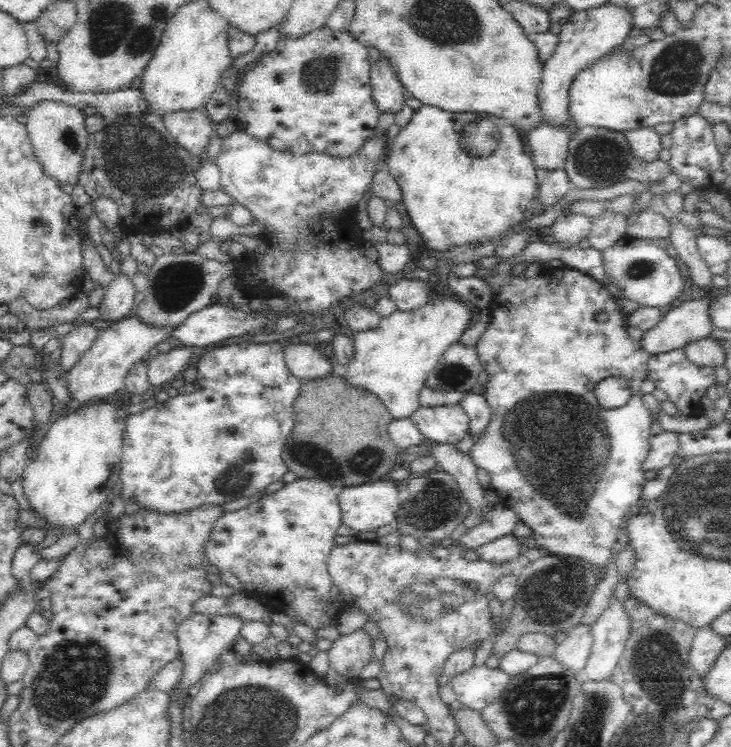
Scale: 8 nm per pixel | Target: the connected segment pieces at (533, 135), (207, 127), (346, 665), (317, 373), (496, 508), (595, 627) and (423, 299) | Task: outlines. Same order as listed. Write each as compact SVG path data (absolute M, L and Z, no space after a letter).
M540 125L526 135L527 153L535 168L562 168L568 156L568 134L563 128Z
M203 110L166 113L163 122L167 133L192 156L204 157L213 137L212 122Z
M360 628L340 635L327 650L330 669L347 680L359 678L364 667L374 659L374 638Z
M289 342L284 356L289 371L302 382L328 376L334 370L329 354L320 353L308 343Z
M498 502L492 506L490 518L483 520L473 528L467 529L457 543L464 548L477 548L496 538L510 535L516 528L518 521L520 520L516 512L503 502Z
M612 598L604 614L591 624L590 631L593 643L585 665L584 677L600 682L610 678L615 671L631 631L630 620L623 604Z
M398 278L389 283L389 297L398 310L408 312L424 306L430 298L430 290L426 280Z

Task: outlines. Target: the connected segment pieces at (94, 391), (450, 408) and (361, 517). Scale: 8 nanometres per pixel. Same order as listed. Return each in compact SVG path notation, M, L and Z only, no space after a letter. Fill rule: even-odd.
M135 314L113 321L111 324L103 324L93 345L82 353L80 360L66 374L61 374L70 400L84 404L123 396L127 372L138 361L146 359L150 348L156 346L158 342L164 338L170 340L174 330L147 326Z
M459 405L422 406L409 419L418 427L423 439L438 445L455 445L468 432L469 418Z
M389 477L382 478L370 484L360 486L348 486L337 490L340 507L340 520L345 527L356 531L361 537L372 537L373 533L380 527L393 525L396 511L399 510L402 485L390 480Z

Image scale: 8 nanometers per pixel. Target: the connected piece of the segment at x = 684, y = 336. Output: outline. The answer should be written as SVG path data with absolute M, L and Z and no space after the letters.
M701 297L668 308L656 326L643 332L640 347L655 355L683 349L694 340L710 337L715 330L708 317L710 302L710 299Z

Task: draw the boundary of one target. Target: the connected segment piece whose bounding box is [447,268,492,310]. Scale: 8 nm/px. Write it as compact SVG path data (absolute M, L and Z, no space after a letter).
M450 268L448 276L449 290L460 300L472 304L478 309L488 308L492 301L492 289L486 281L475 277L456 277Z

